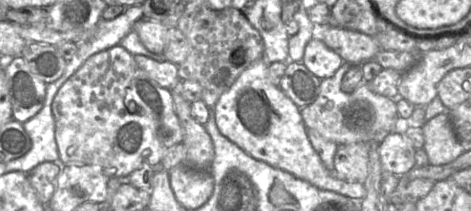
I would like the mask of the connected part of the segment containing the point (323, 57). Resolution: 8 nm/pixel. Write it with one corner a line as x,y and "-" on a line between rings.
319,35
307,43
302,59
302,63
319,79
333,76
343,62
340,55
328,48

